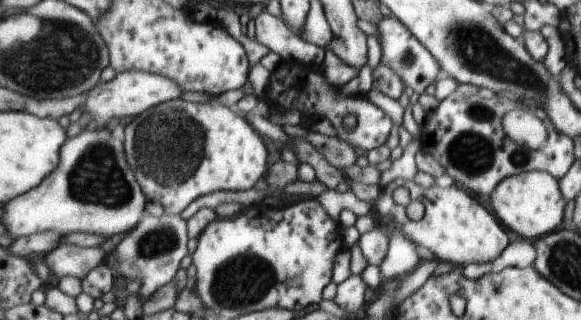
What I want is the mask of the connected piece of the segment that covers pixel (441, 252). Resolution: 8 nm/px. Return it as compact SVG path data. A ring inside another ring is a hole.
M396 178L380 188L373 204L377 216L387 218L390 228L396 228L414 245L423 246L425 250L432 252L437 261L451 262L458 268L472 263L492 262L507 244L507 236L497 224L497 220L493 220L493 216L481 204L477 204L467 192L463 192L455 184L449 187L439 187L435 184L421 187L412 180ZM398 186L407 188L410 200L423 204L424 212L420 220L409 220L404 207L393 204L391 192Z

